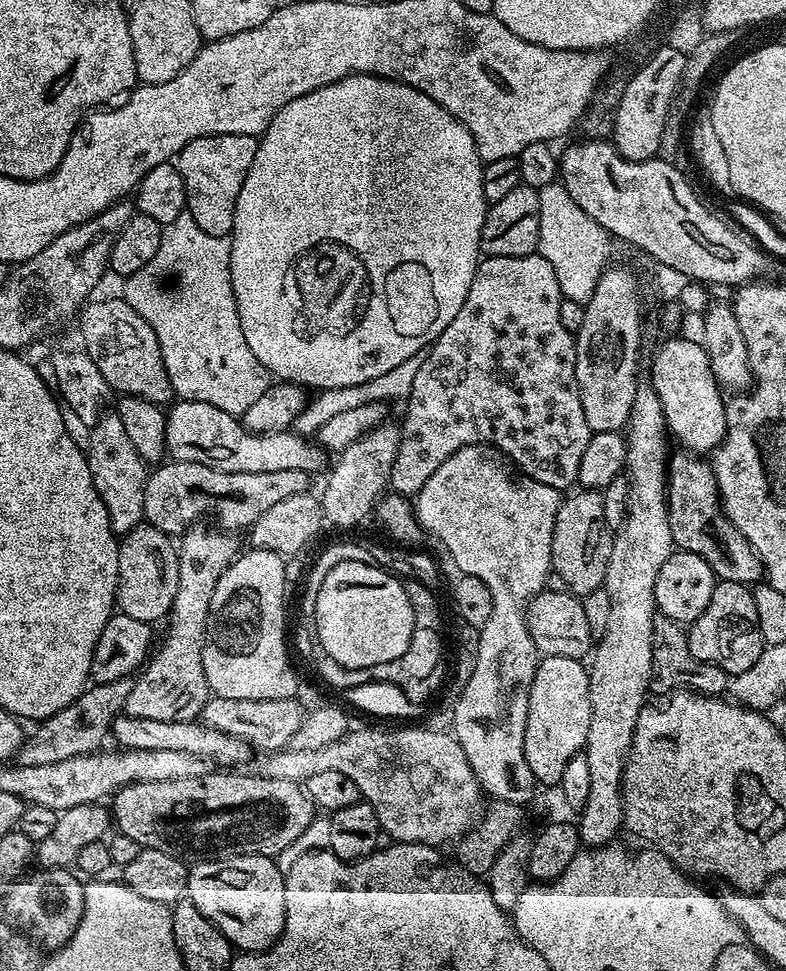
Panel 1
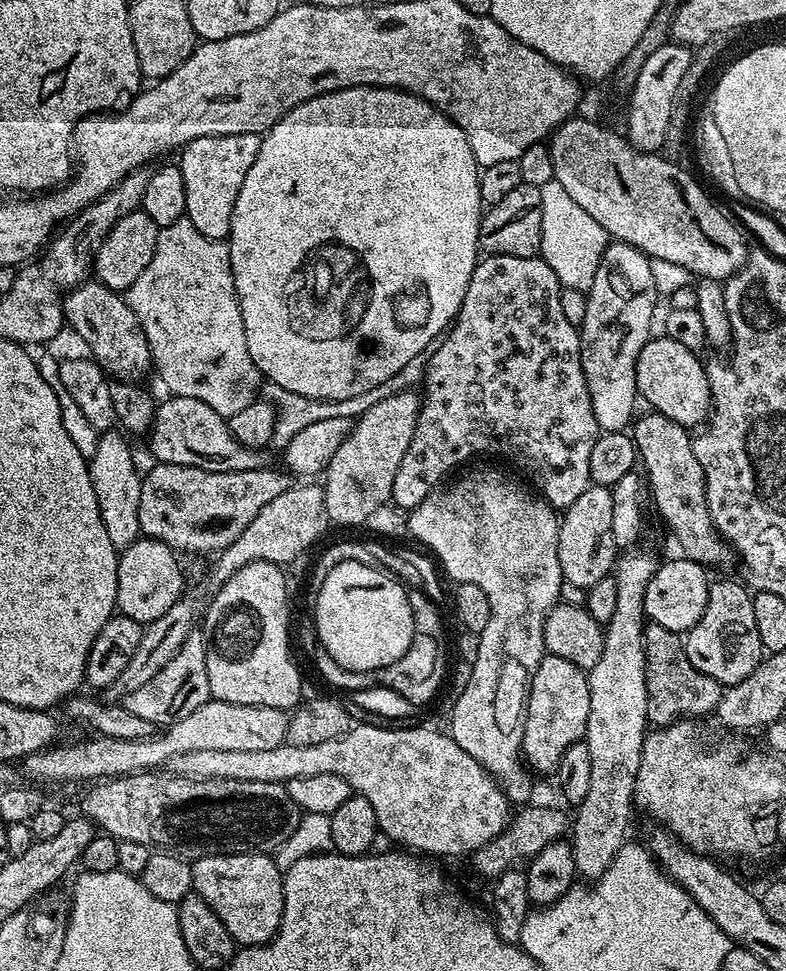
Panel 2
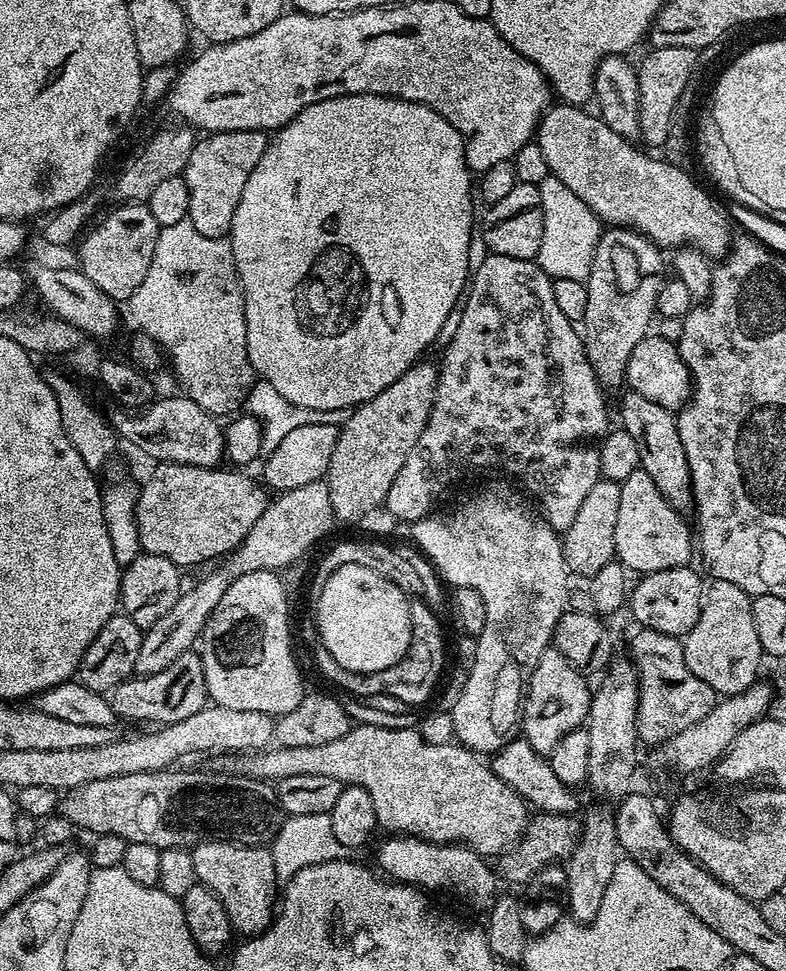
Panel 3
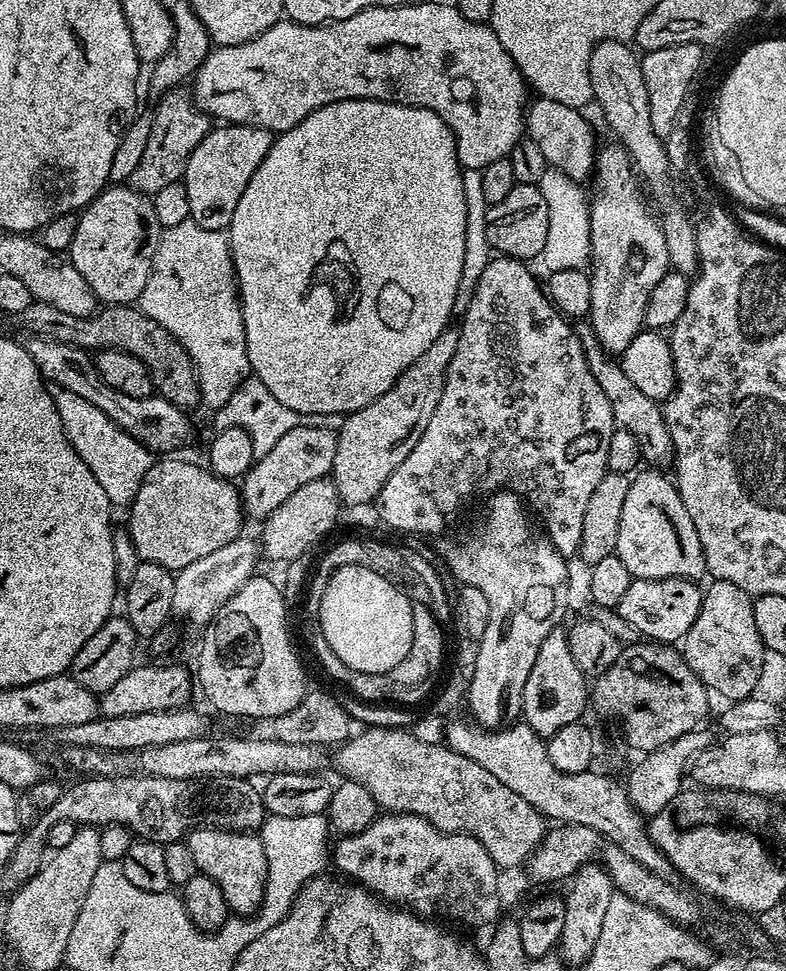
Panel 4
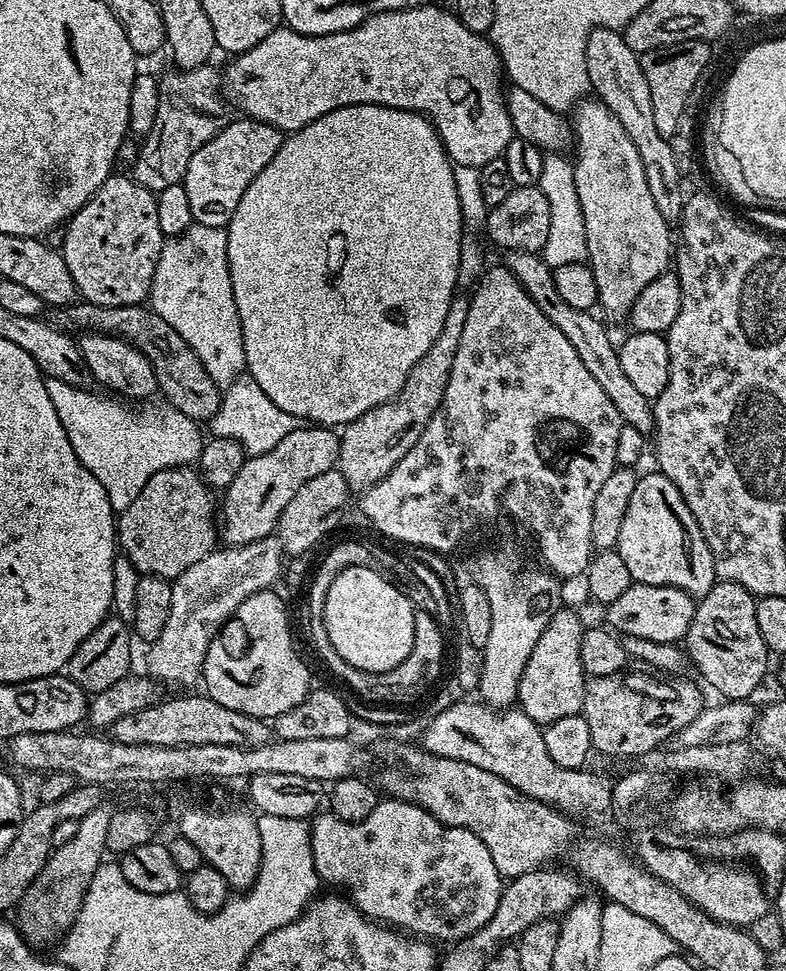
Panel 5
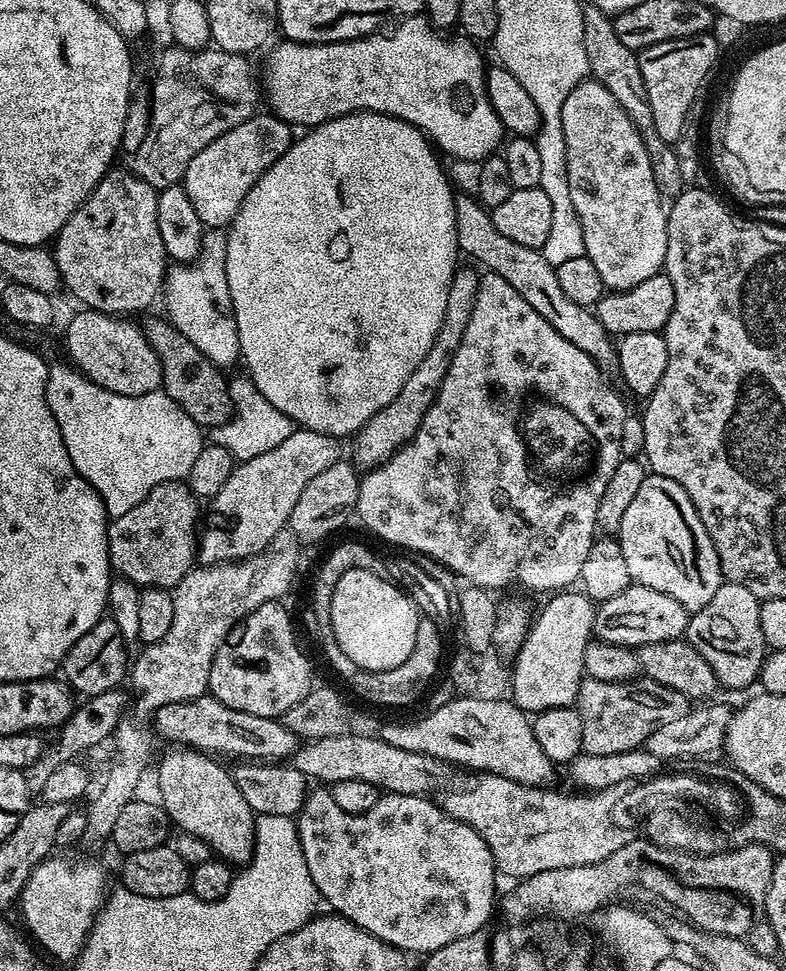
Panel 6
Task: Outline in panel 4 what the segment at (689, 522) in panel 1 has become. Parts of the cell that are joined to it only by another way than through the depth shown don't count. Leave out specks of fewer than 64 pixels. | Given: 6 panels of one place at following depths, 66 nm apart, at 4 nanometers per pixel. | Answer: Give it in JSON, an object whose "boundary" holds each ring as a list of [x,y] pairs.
{"boundary":[[[581,323],[578,335],[584,357],[590,366],[590,374],[594,374],[594,382],[602,386],[602,394],[606,394],[606,399],[610,402],[610,410],[614,410],[617,425],[623,426],[626,430],[630,430],[630,434],[634,434],[634,438],[638,441],[640,455],[647,463],[648,460],[652,463],[649,465],[664,466],[660,464],[669,463],[672,460],[672,439],[670,430],[666,426],[663,407],[654,398],[642,394],[642,390],[638,390],[638,386],[634,386],[630,378],[626,378],[619,359],[605,352],[594,334],[591,323]]]}

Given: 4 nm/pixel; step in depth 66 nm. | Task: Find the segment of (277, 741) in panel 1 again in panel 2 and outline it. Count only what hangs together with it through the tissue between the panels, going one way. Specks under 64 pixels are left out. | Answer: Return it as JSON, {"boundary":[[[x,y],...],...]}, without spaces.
{"boundary":[[[210,698],[202,706],[198,706],[198,710],[186,714],[186,718],[167,725],[145,740],[110,738],[96,734],[91,737],[93,740],[66,744],[62,748],[53,746],[43,752],[25,756],[22,767],[32,782],[40,782],[36,780],[104,782],[117,776],[132,776],[135,772],[159,769],[167,765],[172,757],[178,754],[190,754],[193,750],[274,750],[274,746],[284,743],[289,717],[285,709],[274,706],[242,706]]]}

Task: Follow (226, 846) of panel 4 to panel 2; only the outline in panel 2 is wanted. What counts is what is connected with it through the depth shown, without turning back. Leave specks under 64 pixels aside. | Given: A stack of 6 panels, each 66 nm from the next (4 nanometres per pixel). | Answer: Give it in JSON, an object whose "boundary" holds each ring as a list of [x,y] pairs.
{"boundary":[[[216,850],[213,853],[213,856],[201,854],[191,861],[192,891],[206,898],[237,945],[267,944],[276,935],[284,916],[284,877],[280,865],[262,852]]]}

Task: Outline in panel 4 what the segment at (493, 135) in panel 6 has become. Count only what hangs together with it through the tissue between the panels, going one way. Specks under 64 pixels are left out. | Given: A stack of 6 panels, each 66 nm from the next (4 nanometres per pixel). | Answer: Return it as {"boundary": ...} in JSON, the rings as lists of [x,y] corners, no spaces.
{"boundary":[[[406,2],[397,8],[367,8],[358,14],[354,14],[345,20],[335,20],[332,24],[295,24],[287,18],[281,18],[270,30],[258,34],[245,44],[234,46],[213,47],[205,62],[194,75],[196,85],[190,88],[194,103],[201,112],[205,112],[209,118],[224,124],[245,124],[246,126],[258,126],[273,134],[279,134],[298,126],[314,110],[322,106],[330,106],[330,102],[342,102],[343,100],[393,100],[396,104],[409,104],[415,108],[425,108],[450,126],[450,130],[456,139],[456,157],[460,160],[461,169],[485,168],[490,162],[498,162],[505,159],[512,152],[512,147],[525,135],[524,114],[526,105],[530,100],[530,89],[523,74],[518,70],[514,58],[506,54],[506,46],[498,42],[494,30],[488,24],[470,22],[470,18],[462,18],[455,3],[448,4],[412,4]]]}

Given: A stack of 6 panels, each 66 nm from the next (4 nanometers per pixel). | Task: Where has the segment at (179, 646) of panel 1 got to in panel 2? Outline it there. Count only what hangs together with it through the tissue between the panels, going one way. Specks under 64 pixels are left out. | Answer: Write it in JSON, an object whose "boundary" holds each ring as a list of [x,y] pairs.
{"boundary":[[[197,630],[191,632],[182,642],[178,654],[146,682],[146,686],[141,686],[139,690],[134,690],[122,701],[124,708],[130,710],[130,714],[138,714],[138,718],[146,718],[154,726],[167,726],[186,718],[186,714],[191,714],[193,710],[198,710],[210,699],[212,691],[210,682],[206,674],[206,650],[208,641],[203,631]]]}

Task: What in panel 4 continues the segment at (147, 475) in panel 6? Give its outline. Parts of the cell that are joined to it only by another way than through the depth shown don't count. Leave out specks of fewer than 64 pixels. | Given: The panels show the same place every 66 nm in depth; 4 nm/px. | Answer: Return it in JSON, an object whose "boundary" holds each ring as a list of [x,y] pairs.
{"boundary":[[[48,384],[48,392],[54,398],[54,406],[58,406],[58,418],[62,418],[62,430],[66,430],[66,438],[70,438],[70,446],[90,466],[90,474],[98,478],[98,486],[106,490],[106,498],[113,506],[131,505],[138,494],[138,486],[142,486],[142,478],[154,463],[153,453],[145,444],[140,444],[133,436],[126,434],[122,426],[118,426],[98,406],[86,402],[86,398],[78,398],[70,390],[60,388],[57,384]]]}

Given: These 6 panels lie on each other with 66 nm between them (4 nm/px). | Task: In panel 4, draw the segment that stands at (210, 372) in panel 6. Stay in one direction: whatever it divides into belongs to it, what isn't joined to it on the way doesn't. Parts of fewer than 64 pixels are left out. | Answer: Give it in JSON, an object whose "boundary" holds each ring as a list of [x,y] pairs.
{"boundary":[[[34,302],[26,306],[26,310],[11,313],[10,320],[14,327],[21,328],[28,336],[41,336],[54,342],[64,342],[66,346],[78,346],[89,354],[122,350],[138,358],[138,362],[146,366],[146,370],[152,375],[155,391],[174,402],[174,406],[192,410],[196,403],[201,403],[202,389],[196,380],[196,367],[192,365],[192,359],[176,341],[174,334],[158,326],[158,322],[141,312],[139,307],[109,304],[97,307],[91,316],[79,316],[65,314],[55,306]]]}

